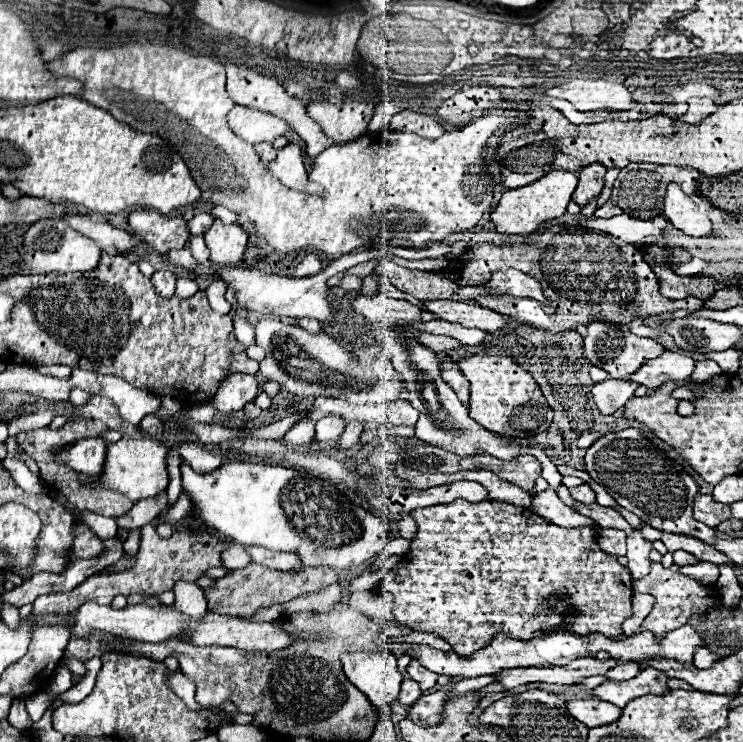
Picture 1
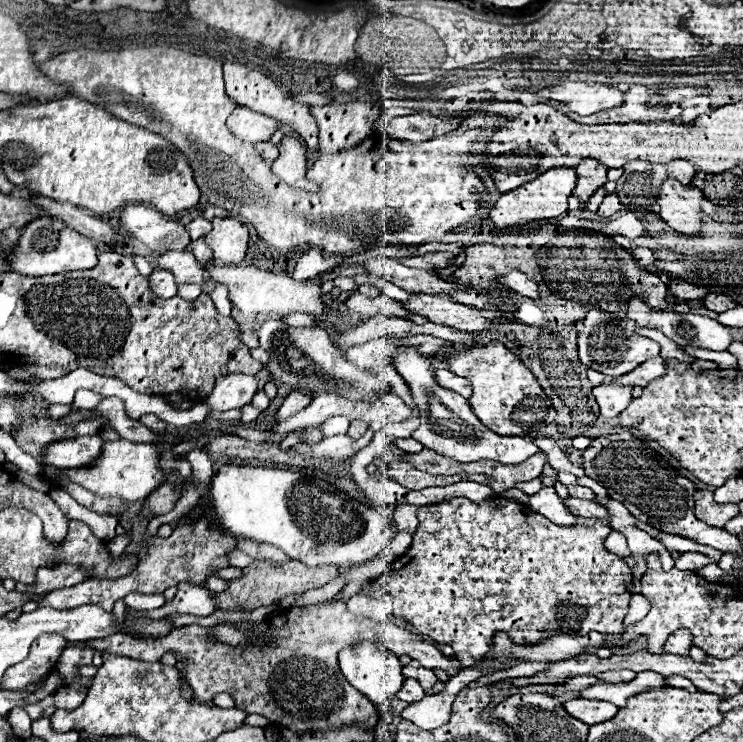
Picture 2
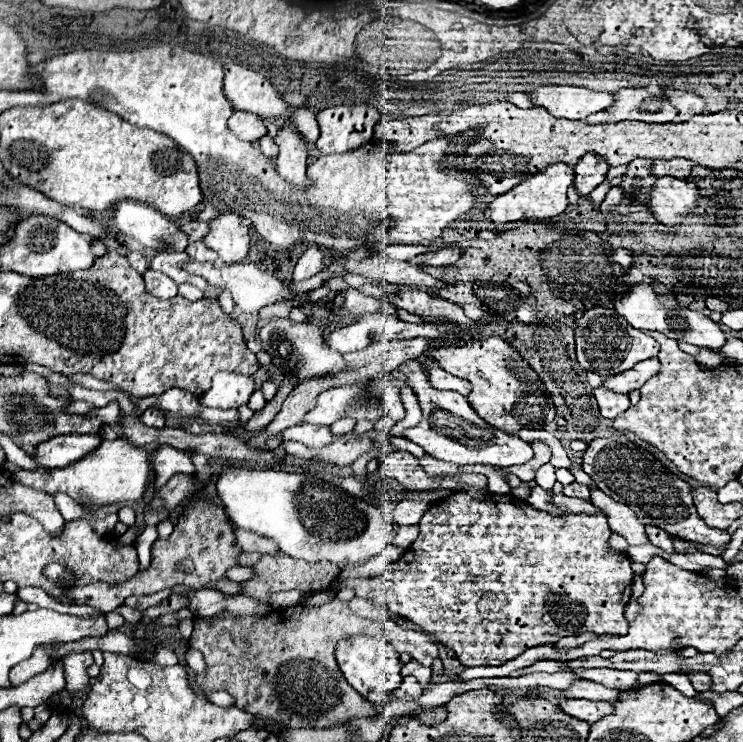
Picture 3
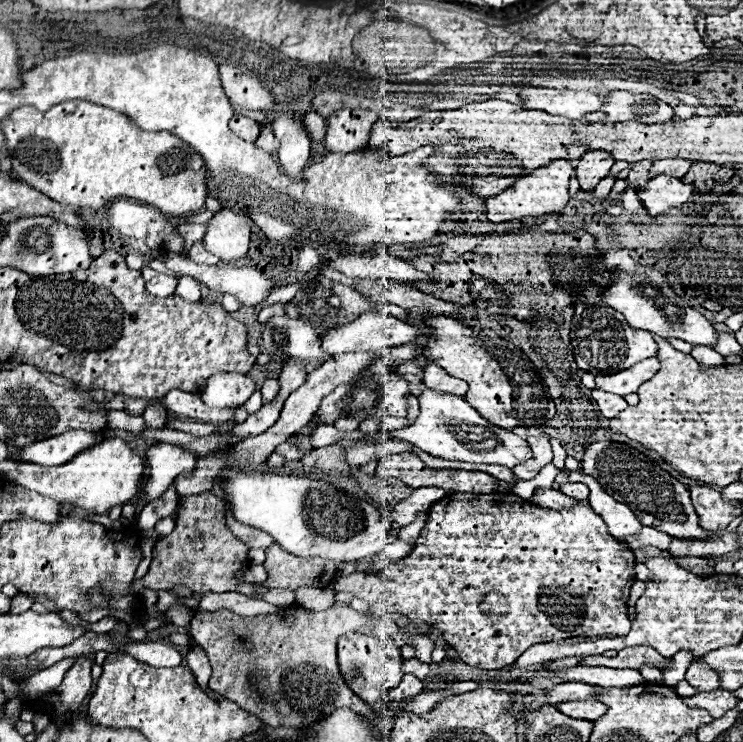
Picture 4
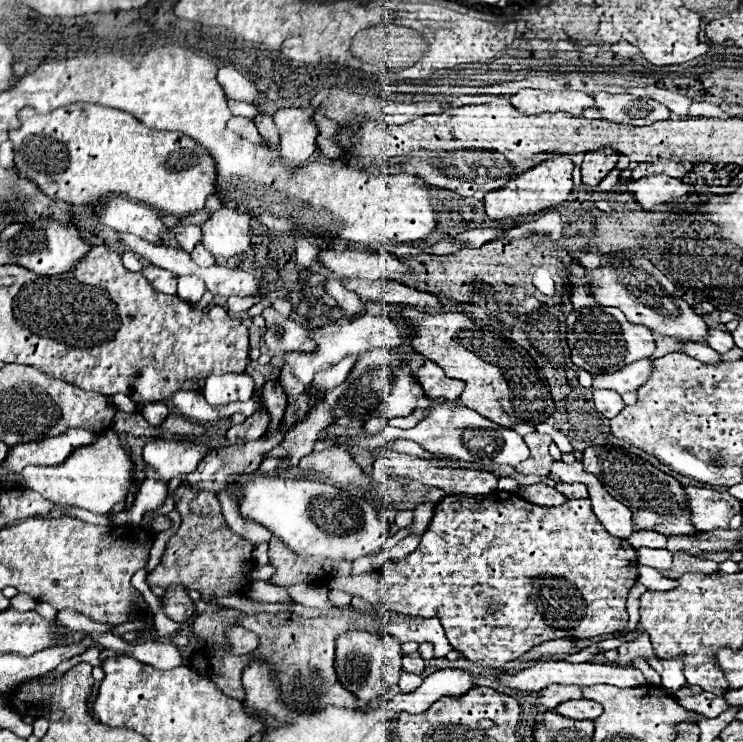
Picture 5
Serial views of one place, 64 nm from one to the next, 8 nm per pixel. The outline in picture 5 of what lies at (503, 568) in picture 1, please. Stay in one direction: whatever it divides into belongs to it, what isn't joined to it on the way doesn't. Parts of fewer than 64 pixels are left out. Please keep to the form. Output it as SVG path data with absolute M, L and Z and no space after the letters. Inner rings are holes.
M494 490L490 494L450 494L446 498L442 498L436 506L434 506L434 516L430 526L426 528L426 532L422 534L422 542L420 546L400 558L400 560L390 560L386 562L380 570L370 572L368 576L356 576L352 580L356 580L356 590L352 592L352 596L364 596L366 592L362 590L366 586L366 582L370 582L370 586L374 588L370 596L370 600L378 600L380 606L384 606L386 610L394 610L400 614L410 614L410 616L422 616L422 618L438 618L444 634L450 642L450 646L458 652L464 654L464 658L468 658L470 662L476 662L480 666L490 666L490 668L502 668L506 662L516 660L518 656L526 654L530 648L548 642L548 640L558 640L558 638L572 638L572 640L588 640L594 636L602 636L602 634L610 634L618 628L624 628L628 624L628 612L626 612L626 596L630 592L630 588L636 584L638 578L638 568L636 568L636 550L632 548L632 544L628 540L618 540L614 536L610 536L602 524L598 522L598 518L592 512L590 500L582 498L582 500L566 500L566 504L562 506L536 506L526 502L524 498L520 498L518 494L512 492L502 492L502 490Z

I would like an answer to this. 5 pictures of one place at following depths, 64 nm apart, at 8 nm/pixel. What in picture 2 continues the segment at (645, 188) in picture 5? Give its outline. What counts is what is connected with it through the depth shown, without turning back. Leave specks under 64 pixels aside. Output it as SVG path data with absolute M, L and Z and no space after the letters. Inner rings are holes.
M666 178L662 182L658 194L660 218L682 234L696 234L702 226L700 220L700 202L704 200L702 192L694 186L682 186L674 178Z

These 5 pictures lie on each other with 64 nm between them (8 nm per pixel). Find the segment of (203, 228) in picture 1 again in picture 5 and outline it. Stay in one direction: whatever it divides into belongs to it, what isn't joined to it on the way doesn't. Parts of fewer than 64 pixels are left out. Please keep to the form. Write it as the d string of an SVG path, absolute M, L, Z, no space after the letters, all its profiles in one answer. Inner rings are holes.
M178 224L178 226L172 226L170 232L174 232L176 242L178 242L186 252L192 252L194 246L196 246L196 242L200 242L200 236L202 236L200 226L196 226L196 224L190 224L190 226Z

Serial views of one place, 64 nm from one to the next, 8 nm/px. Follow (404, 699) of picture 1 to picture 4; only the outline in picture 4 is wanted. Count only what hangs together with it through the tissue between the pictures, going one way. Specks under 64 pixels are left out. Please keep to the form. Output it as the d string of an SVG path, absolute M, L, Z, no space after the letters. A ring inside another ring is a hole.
M404 674L402 682L398 684L398 688L390 690L390 698L392 698L392 700L400 700L400 698L416 696L416 694L422 692L422 686L424 686L422 680L418 680L418 678L412 676L412 674Z

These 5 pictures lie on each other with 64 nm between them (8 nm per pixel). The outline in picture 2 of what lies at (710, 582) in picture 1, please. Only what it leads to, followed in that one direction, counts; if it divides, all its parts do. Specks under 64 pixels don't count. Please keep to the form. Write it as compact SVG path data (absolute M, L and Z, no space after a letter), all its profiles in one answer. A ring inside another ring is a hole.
M708 564L708 566L704 566L702 570L698 570L698 574L700 574L704 580L708 580L708 582L718 582L720 578L722 578L723 571L717 564Z

